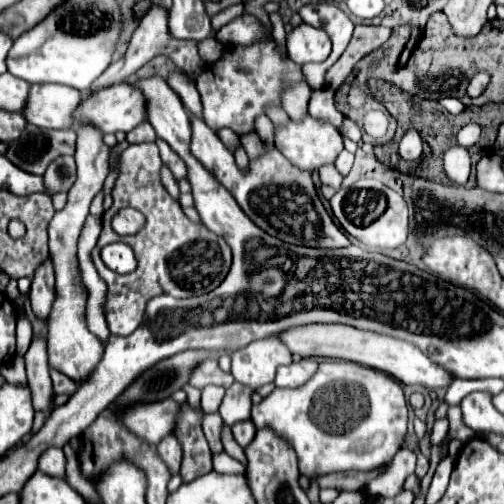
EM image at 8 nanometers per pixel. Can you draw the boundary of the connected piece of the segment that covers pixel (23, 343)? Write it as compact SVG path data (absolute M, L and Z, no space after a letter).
M17 321L16 324L16 355L23 357L30 347L33 331L30 321Z

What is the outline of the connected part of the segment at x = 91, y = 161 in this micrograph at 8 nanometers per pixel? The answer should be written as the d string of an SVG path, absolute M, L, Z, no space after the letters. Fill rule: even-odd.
M82 125L78 129L78 143L76 143L78 179L76 179L74 187L68 191L66 207L52 217L50 227L48 227L50 255L54 261L54 269L56 269L56 295L58 295L52 315L48 319L48 359L50 359L50 367L68 375L76 383L86 381L104 355L102 341L90 333L90 329L84 321L86 295L82 293L82 289L76 283L78 281L76 245L78 245L80 229L88 215L90 201L102 189L102 185L108 177L108 151L110 151L110 147L102 141L102 131L88 127L88 125Z

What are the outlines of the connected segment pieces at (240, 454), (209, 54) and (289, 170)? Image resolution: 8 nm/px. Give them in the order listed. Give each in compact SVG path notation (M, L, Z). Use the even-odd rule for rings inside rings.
M224 425L224 429L222 429L222 443L224 443L224 451L226 451L230 457L242 461L242 465L244 465L244 449L234 441L234 437L232 437L232 433L230 433L230 427L226 427L226 425Z
M210 37L210 39L204 39L204 41L198 41L198 51L200 51L200 57L202 57L204 63L214 63L222 57L224 47L218 39Z
M190 115L192 123L192 155L200 159L200 163L212 171L218 183L238 201L242 211L266 233L284 239L286 243L294 245L308 245L308 247L348 247L348 237L336 227L332 217L326 213L322 201L312 183L310 171L302 171L286 161L286 157L270 147L270 151L260 157L258 161L250 163L248 171L238 169L234 155L224 147L220 137L196 115Z

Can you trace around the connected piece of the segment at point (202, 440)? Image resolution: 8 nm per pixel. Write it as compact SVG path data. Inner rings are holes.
M180 403L184 411L180 411L180 419L176 419L176 431L172 435L182 445L182 467L180 477L184 483L210 473L212 471L212 453L208 449L208 441L202 433L202 409L194 409L188 403Z

